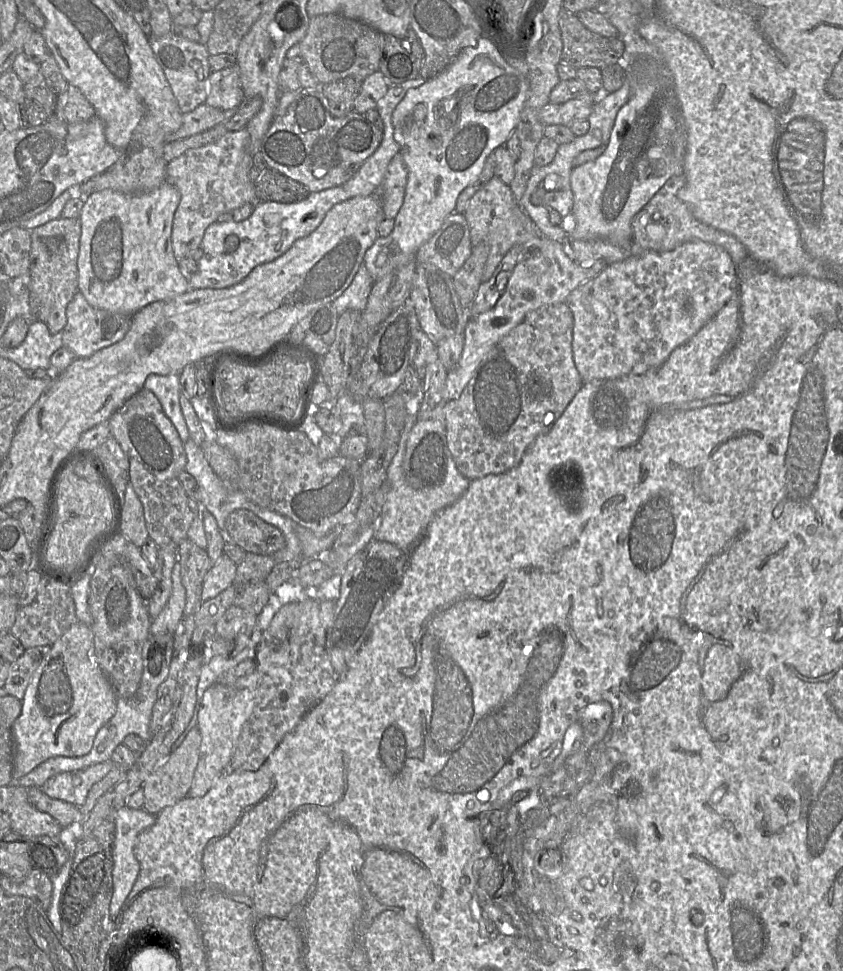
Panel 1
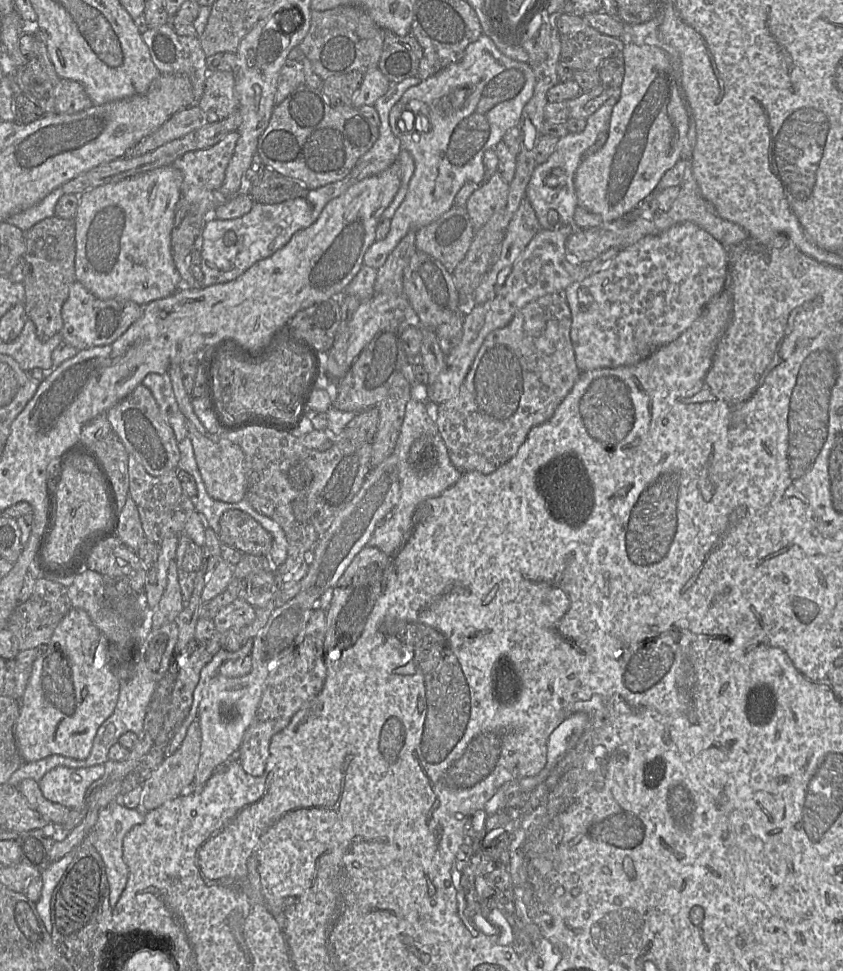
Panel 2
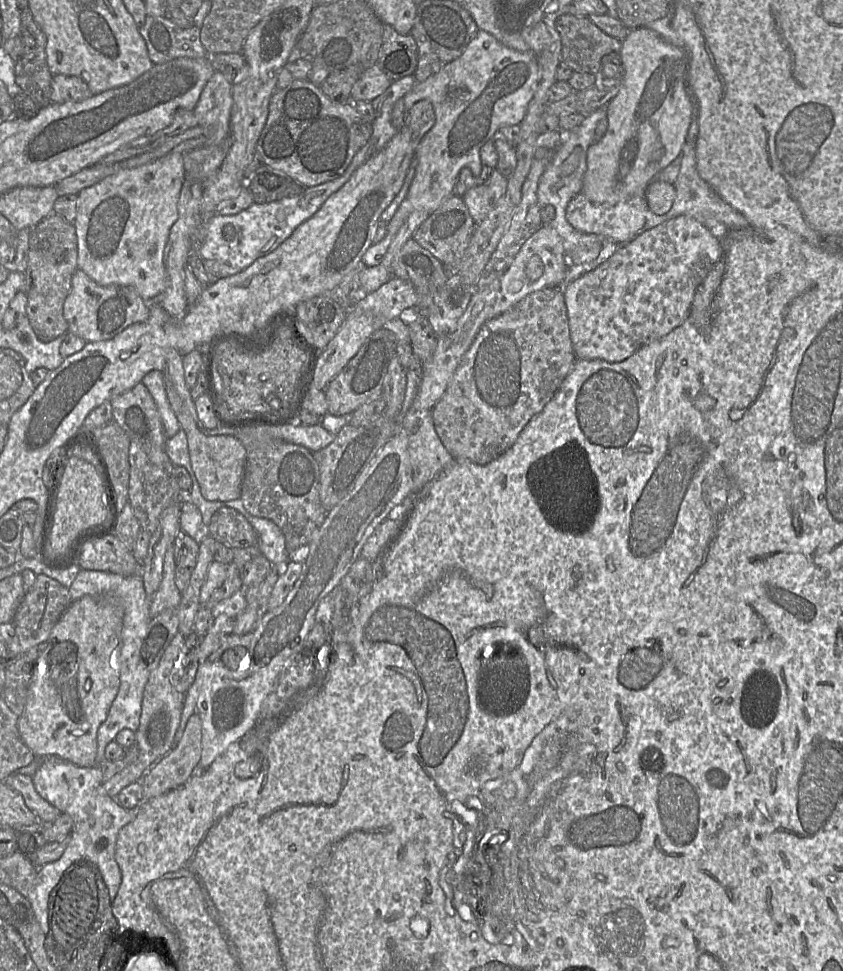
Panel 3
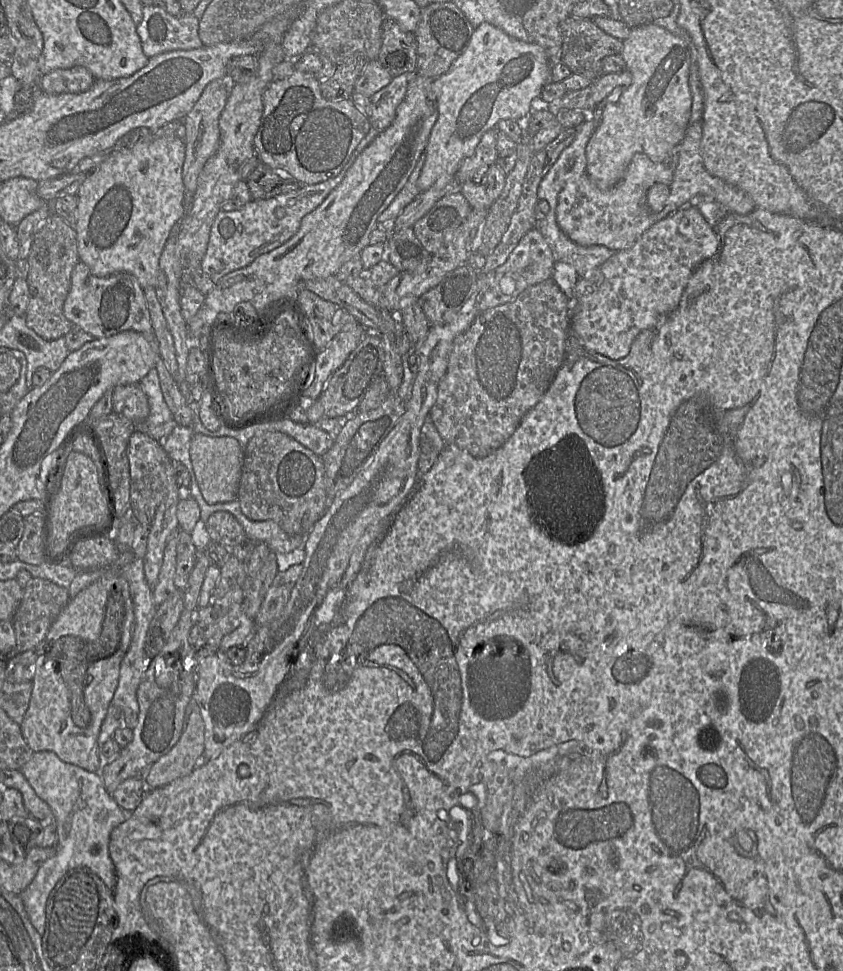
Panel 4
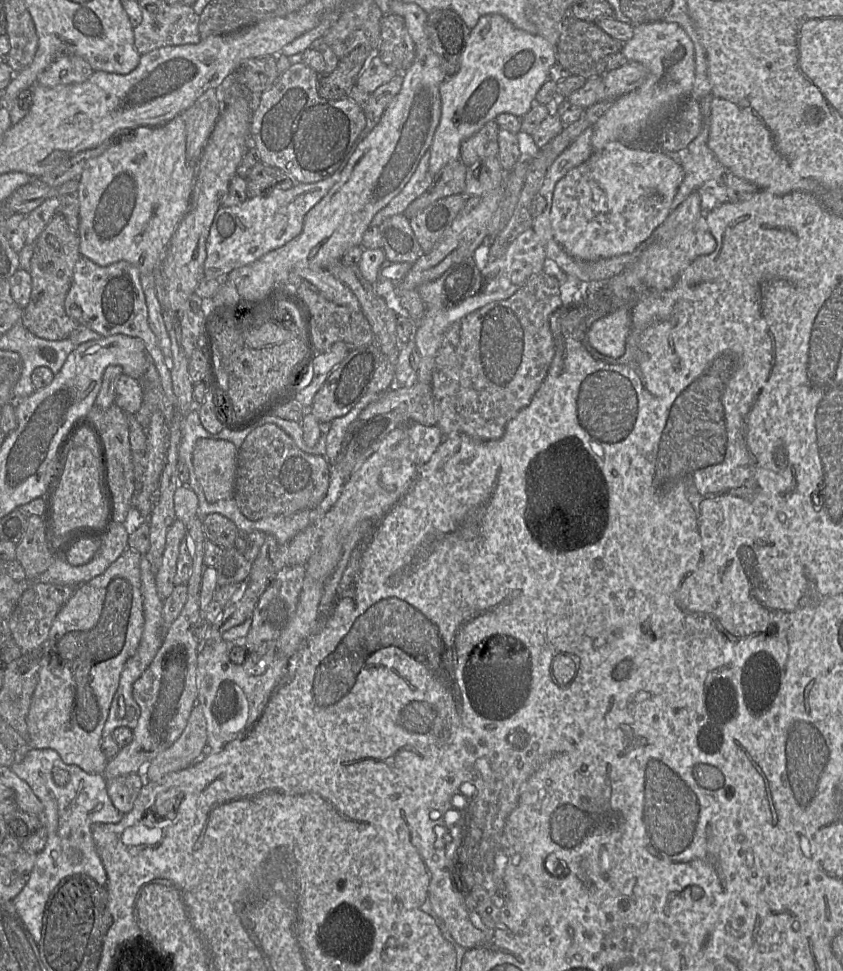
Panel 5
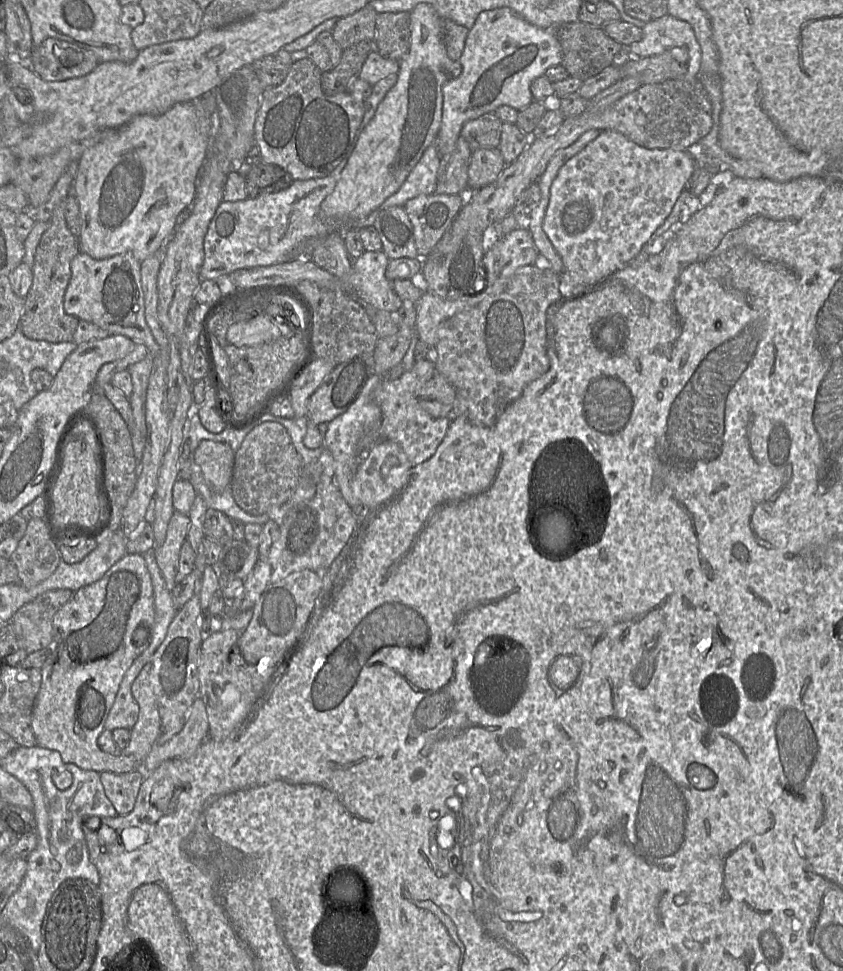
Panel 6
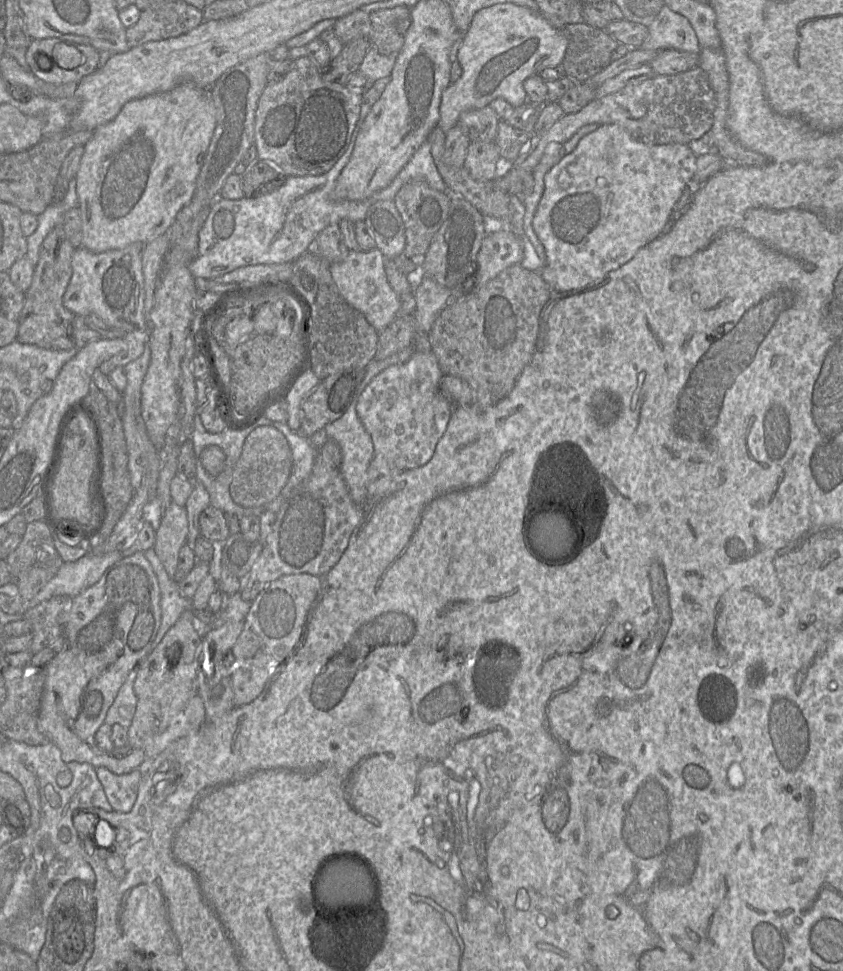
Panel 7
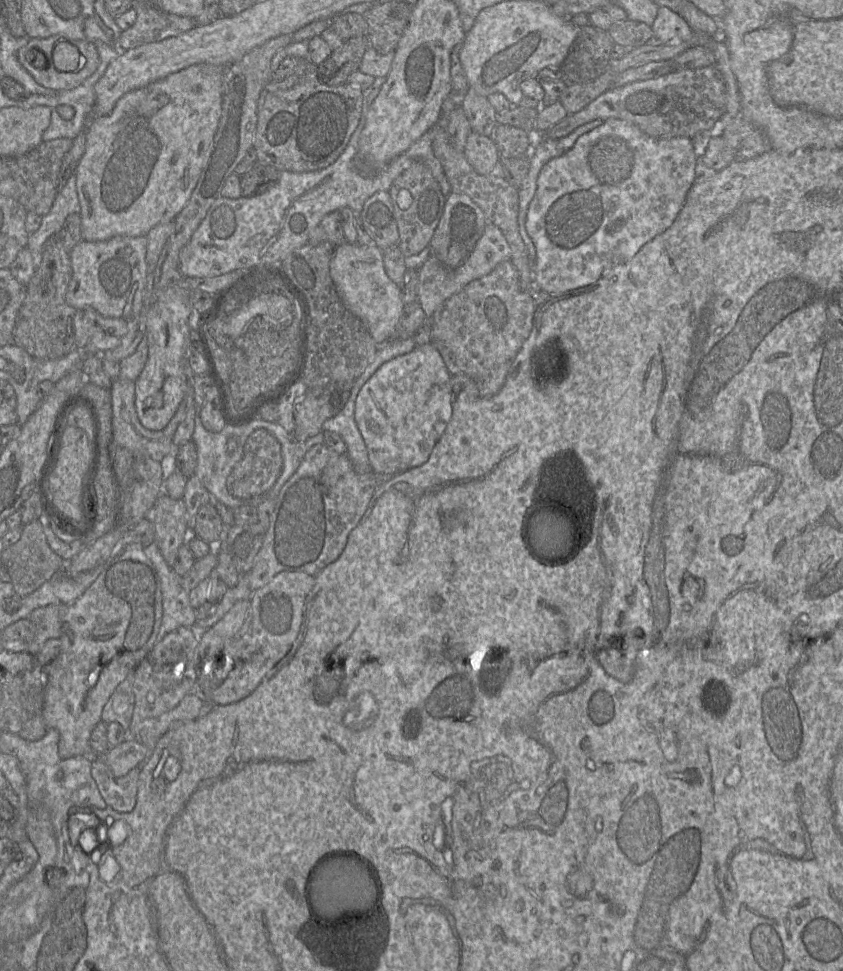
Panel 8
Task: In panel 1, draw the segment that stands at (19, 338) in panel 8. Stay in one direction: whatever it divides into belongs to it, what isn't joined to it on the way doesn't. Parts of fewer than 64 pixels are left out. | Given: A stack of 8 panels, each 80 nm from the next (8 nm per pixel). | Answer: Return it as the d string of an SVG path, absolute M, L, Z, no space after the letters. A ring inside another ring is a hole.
M57 218L30 231L29 305L36 320L43 322L51 334L62 332L66 308L78 289L77 257L81 237L78 218Z

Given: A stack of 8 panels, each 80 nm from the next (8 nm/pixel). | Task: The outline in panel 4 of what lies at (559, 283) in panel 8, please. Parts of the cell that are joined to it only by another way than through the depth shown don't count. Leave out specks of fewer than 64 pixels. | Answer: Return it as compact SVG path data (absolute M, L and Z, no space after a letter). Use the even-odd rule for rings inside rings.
M637 153L631 159L622 179L614 187L602 190L598 188L585 173L573 177L562 188L558 194L556 206L556 221L560 229L575 243L582 246L602 245L613 251L630 248L639 237L656 223L652 218L659 216L660 212L653 212L647 204L647 193L655 183L671 185L674 178L674 171L667 163L656 163L647 155Z

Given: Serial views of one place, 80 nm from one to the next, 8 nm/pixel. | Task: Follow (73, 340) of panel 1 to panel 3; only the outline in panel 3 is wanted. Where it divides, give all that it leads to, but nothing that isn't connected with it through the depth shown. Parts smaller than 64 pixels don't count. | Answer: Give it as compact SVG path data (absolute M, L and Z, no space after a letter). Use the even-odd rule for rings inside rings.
M76 269L71 290L63 304L63 316L68 323L68 332L86 342L98 342L112 339L134 323L145 322L149 318L149 304L131 287L100 286L84 271Z

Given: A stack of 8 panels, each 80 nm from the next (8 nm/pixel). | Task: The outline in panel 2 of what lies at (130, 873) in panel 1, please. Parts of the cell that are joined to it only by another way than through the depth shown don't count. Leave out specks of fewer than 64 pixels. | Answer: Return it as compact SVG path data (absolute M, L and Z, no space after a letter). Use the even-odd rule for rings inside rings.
M114 801L100 811L98 820L88 834L89 841L101 855L106 868L110 887L110 905L112 909L118 903L127 884L129 869L123 858L123 839L136 825L143 823L145 812L140 809L129 809L120 801Z

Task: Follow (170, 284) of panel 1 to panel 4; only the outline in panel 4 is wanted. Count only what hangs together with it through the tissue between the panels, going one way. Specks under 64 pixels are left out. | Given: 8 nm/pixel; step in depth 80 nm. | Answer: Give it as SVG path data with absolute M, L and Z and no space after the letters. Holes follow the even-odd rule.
M182 135L141 138L131 147L113 151L86 179L77 191L75 230L79 261L86 264L97 277L117 272L134 275L142 288L157 283L159 259L173 227L187 213L182 168L185 142Z

